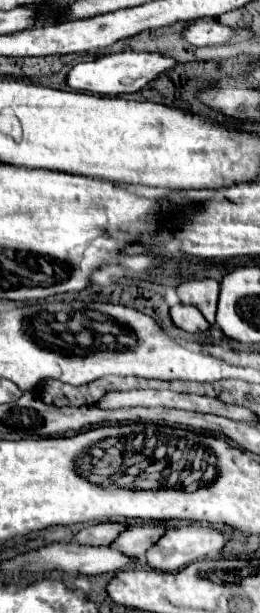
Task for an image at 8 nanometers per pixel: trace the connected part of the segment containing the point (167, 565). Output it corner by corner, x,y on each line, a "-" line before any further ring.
200,523
168,529
144,555
148,567
156,571
178,571
194,561
216,559
224,545
224,535

